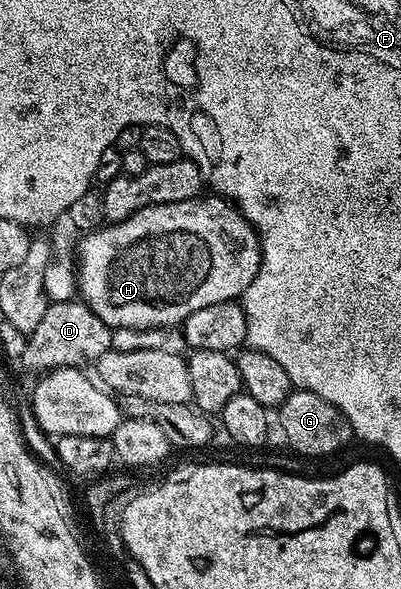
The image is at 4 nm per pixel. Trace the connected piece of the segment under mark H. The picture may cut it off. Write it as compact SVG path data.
M210 193L194 199L166 203L165 205L153 205L133 213L125 221L120 223L107 223L98 230L84 234L79 243L79 259L77 258L77 295L88 309L97 313L101 321L109 328L124 327L125 329L149 329L150 327L162 327L171 329L171 326L182 324L189 317L189 313L197 313L197 309L205 309L205 305L217 305L218 303L230 303L242 296L246 287L251 284L253 277L257 277L257 269L261 265L261 249L259 248L259 233L255 226L242 215L235 204L223 198L222 194Z

